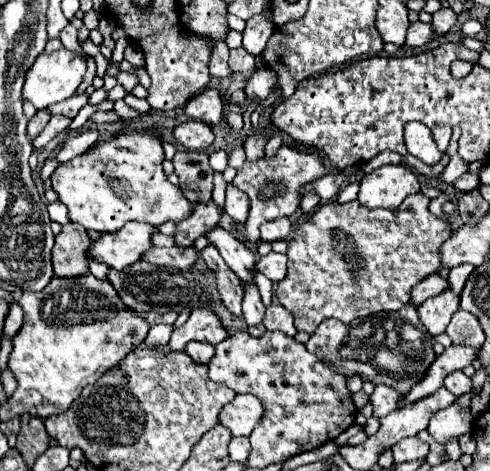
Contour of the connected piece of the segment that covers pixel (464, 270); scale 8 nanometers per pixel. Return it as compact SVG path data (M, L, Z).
M460 264L460 266L456 266L456 268L452 268L452 272L450 272L450 284L452 284L452 290L456 292L456 294L460 294L462 292L462 286L464 286L464 282L468 280L468 276L470 276L470 272L474 270L474 266L472 264Z

